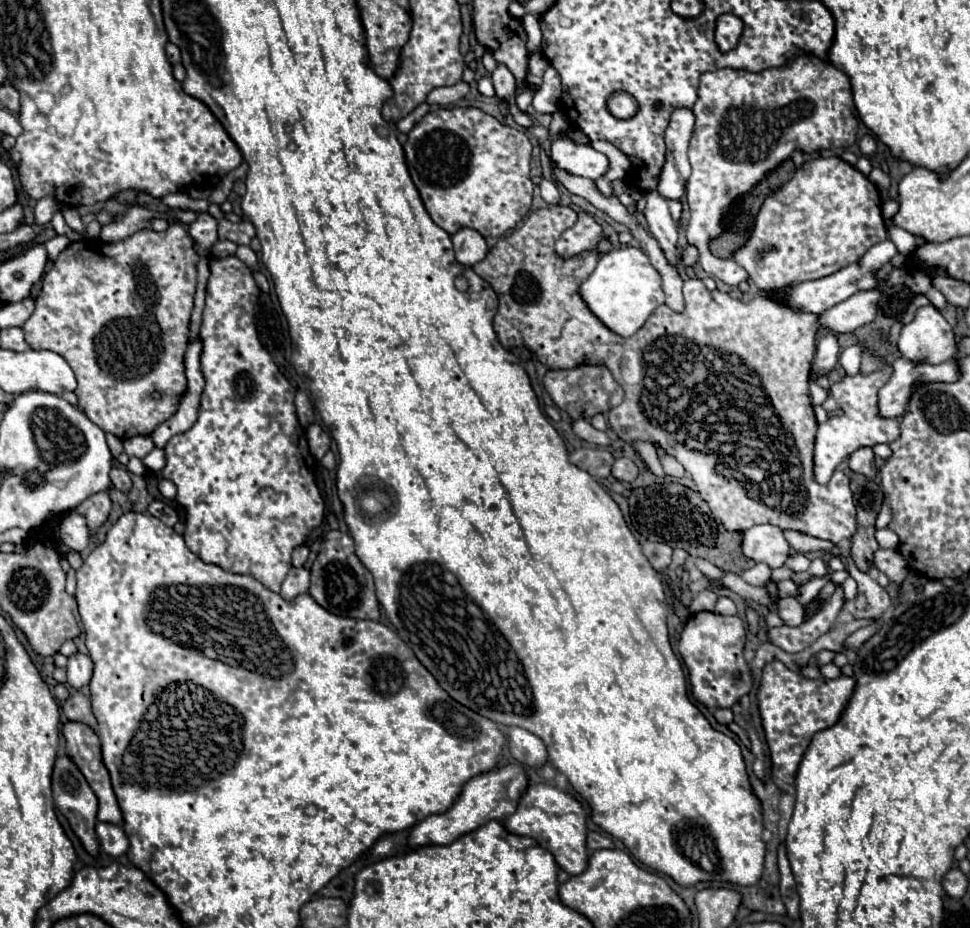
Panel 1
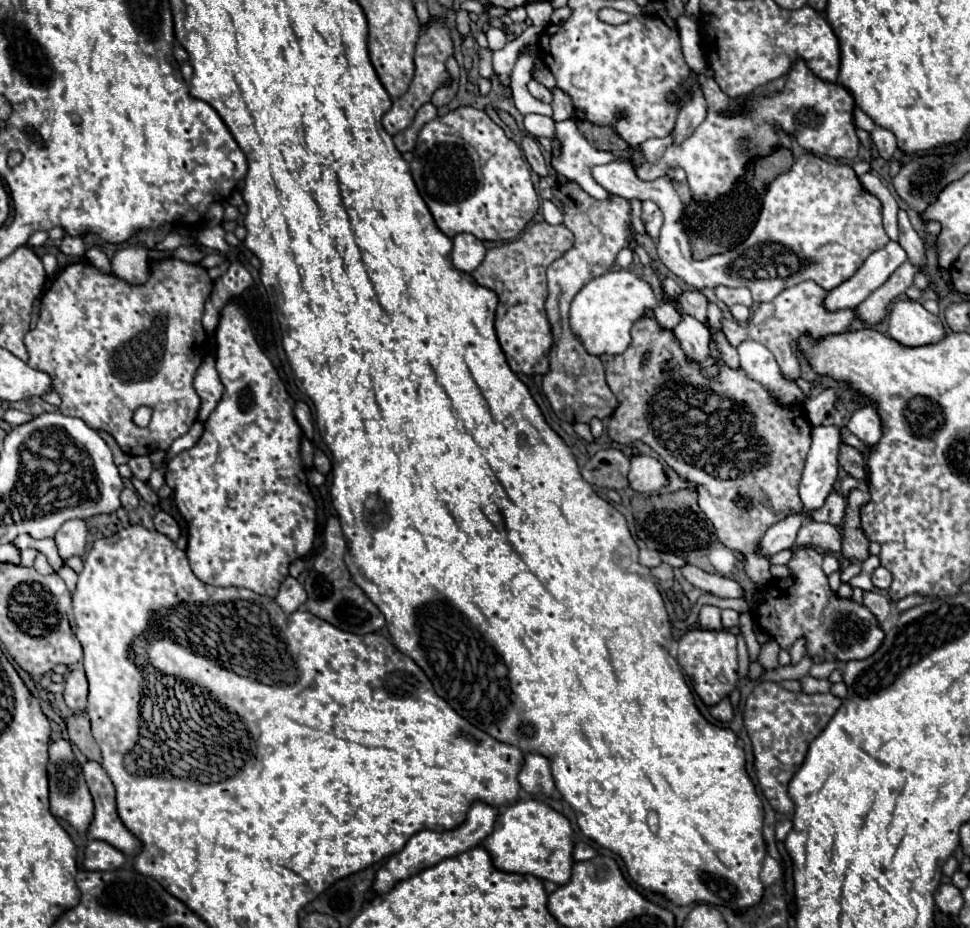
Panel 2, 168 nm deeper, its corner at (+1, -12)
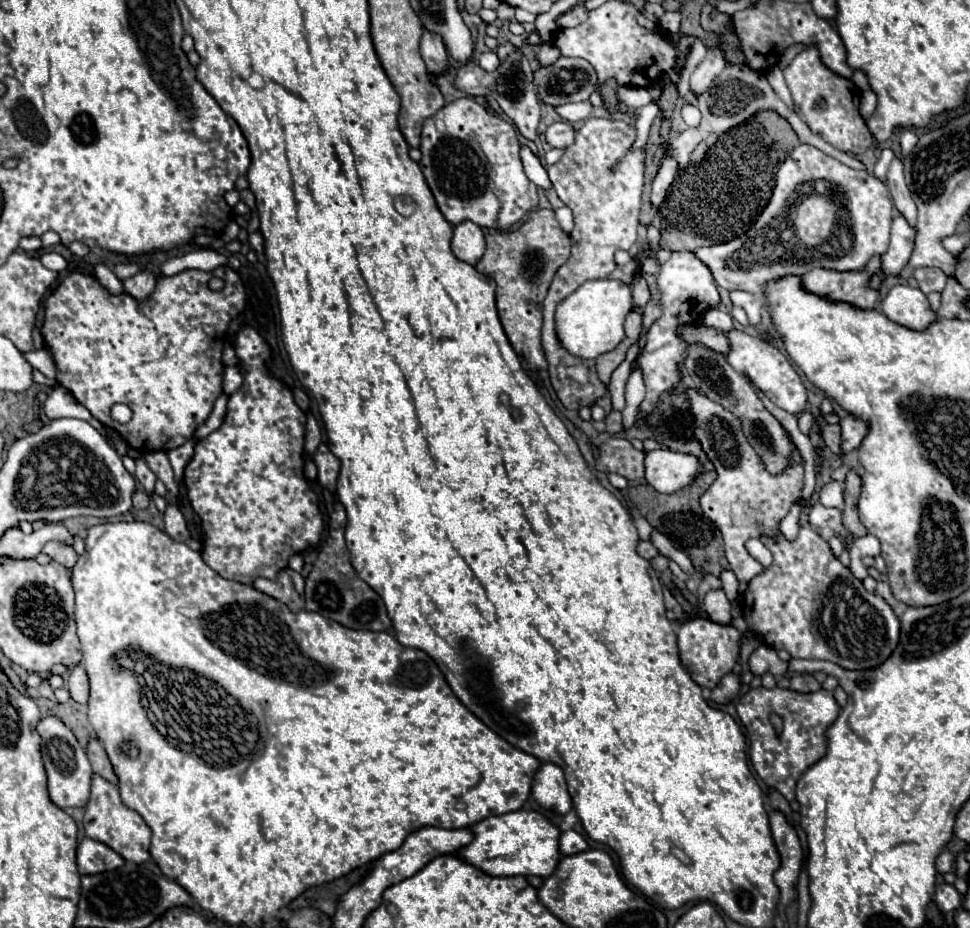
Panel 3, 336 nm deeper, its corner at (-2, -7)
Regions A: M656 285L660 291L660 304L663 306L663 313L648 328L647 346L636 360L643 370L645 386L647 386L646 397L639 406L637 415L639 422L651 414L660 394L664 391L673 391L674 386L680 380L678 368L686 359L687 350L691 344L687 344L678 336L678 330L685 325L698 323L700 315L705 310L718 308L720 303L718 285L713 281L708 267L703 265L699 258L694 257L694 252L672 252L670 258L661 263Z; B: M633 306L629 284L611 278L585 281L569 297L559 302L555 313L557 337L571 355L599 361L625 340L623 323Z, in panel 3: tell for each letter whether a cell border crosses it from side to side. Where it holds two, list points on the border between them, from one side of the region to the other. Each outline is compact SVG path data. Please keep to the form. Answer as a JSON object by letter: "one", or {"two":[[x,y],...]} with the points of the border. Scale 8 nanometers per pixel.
{"A":"one","B":"one"}

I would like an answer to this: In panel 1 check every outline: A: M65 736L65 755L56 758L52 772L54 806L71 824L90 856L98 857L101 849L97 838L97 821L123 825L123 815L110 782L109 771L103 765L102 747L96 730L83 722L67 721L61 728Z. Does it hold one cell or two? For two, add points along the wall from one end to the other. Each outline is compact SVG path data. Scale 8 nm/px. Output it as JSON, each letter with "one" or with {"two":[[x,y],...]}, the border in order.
{"A":{"two":[[65,755],[71,760],[96,795],[97,820]]}}

